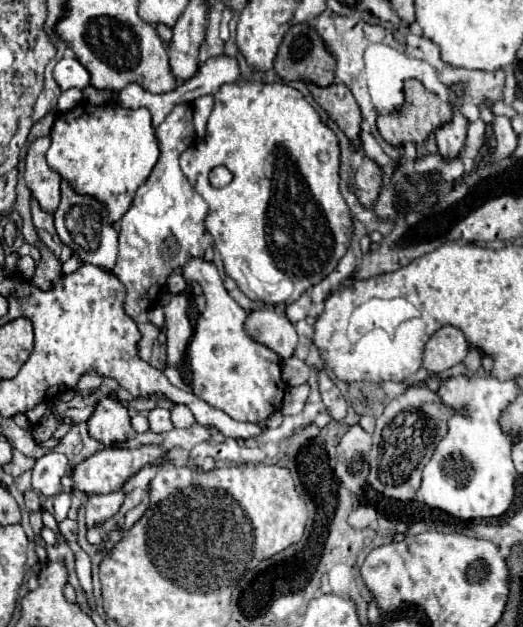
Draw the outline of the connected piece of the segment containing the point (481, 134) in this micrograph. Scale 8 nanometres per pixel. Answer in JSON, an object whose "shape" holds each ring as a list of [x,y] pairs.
{"shape":[[[475,120],[469,124],[469,134],[467,134],[467,142],[465,142],[465,148],[463,148],[463,156],[465,158],[475,158],[479,154],[479,148],[483,146],[485,142],[485,122],[483,120]]]}

